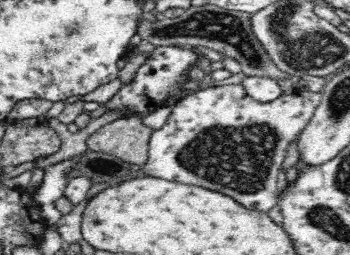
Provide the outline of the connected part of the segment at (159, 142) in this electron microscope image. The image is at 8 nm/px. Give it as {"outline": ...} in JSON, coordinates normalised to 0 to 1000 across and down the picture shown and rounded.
{"outline":[[[691,322],[603,337],[531,369],[489,416],[471,486],[431,522],[423,624],[406,647],[409,671],[429,694],[463,694],[480,710],[514,710],[646,757],[714,827],[766,835],[794,804],[789,710],[817,624],[817,592],[886,482],[917,396],[920,361],[860,345],[826,369],[811,361],[771,396],[743,396],[703,361]]]}

